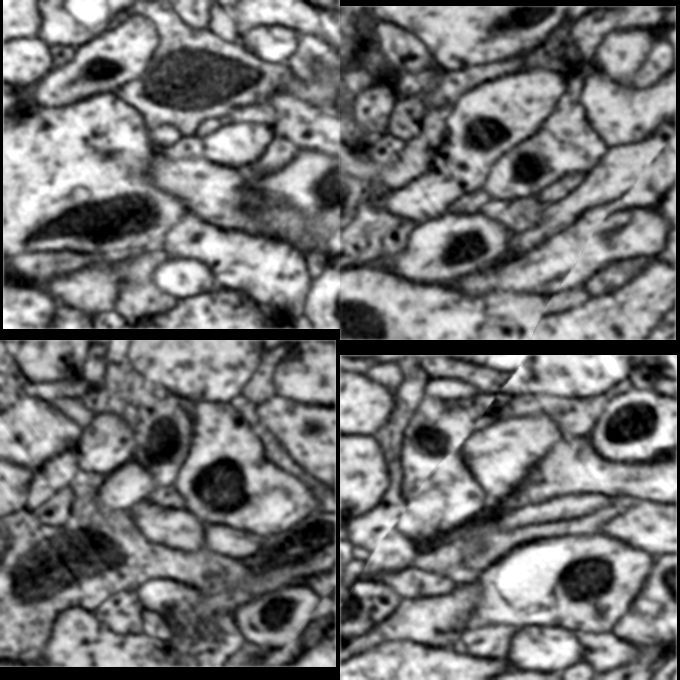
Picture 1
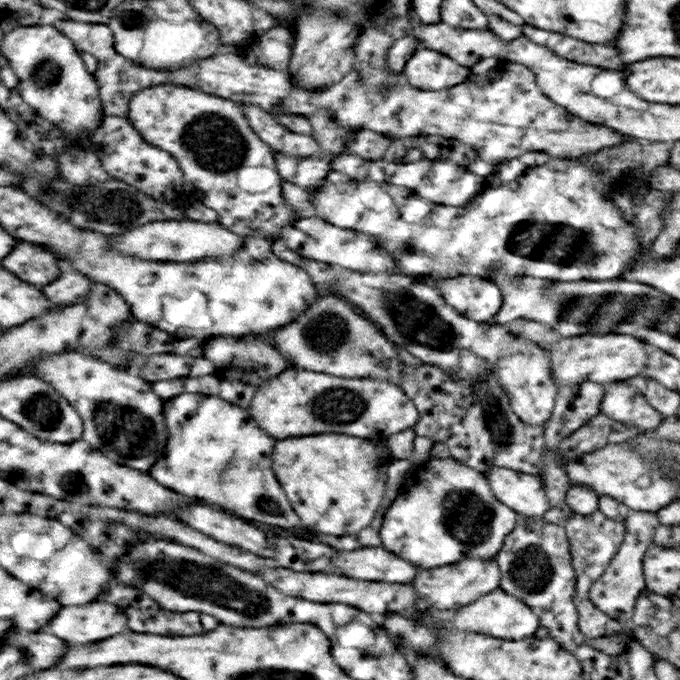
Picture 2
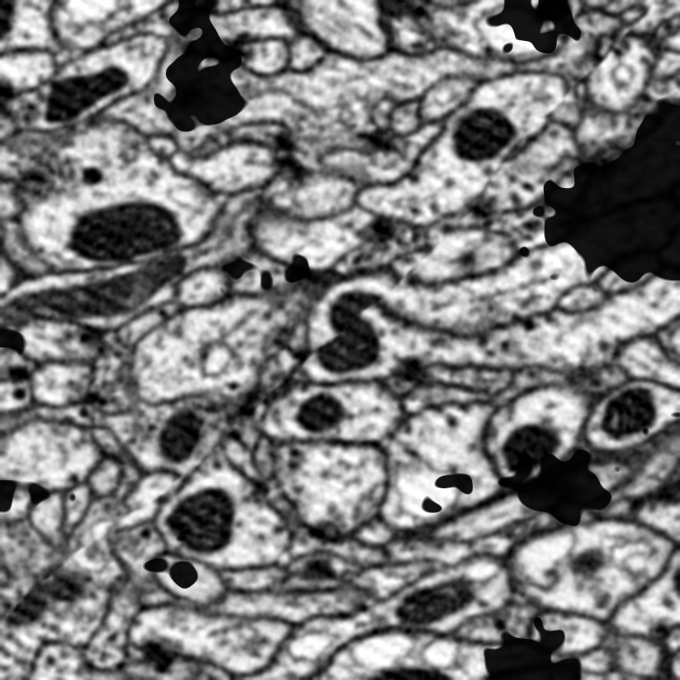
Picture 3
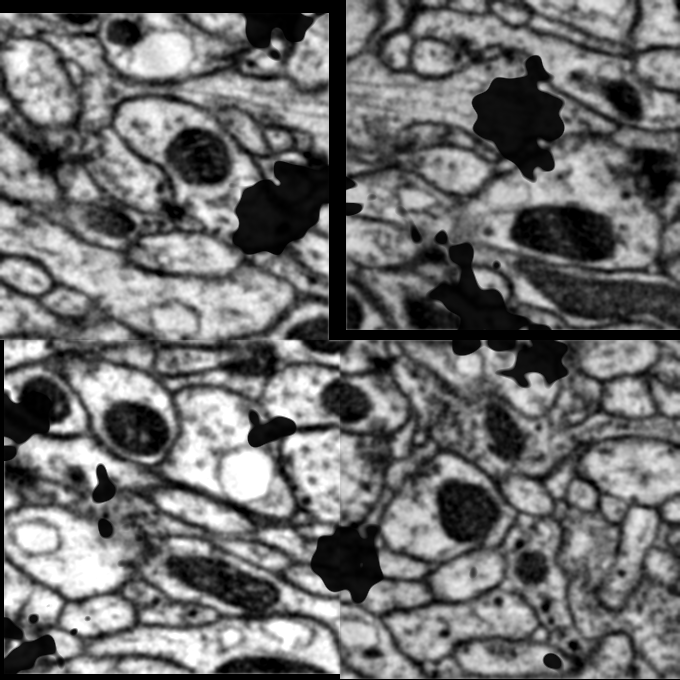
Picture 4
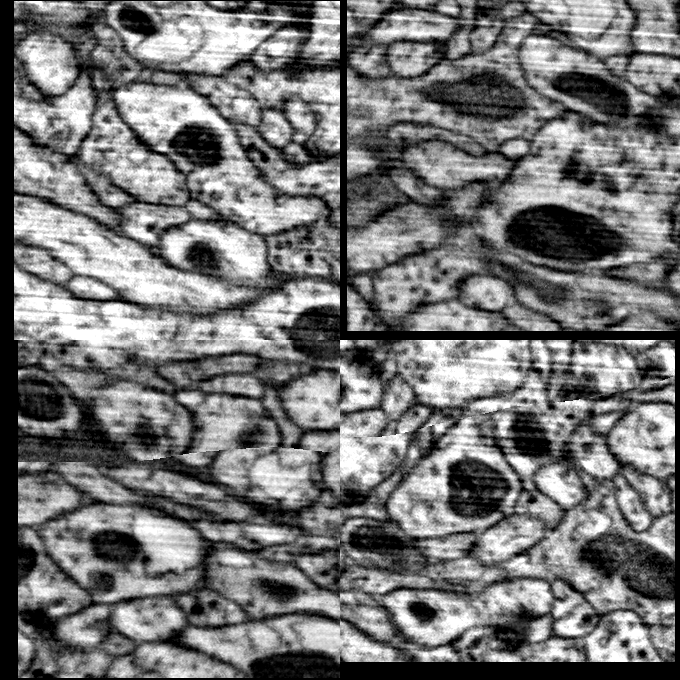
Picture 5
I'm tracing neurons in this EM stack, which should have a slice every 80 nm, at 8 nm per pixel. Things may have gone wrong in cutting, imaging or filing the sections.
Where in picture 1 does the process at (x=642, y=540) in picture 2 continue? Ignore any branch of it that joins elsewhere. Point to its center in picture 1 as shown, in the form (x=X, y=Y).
(x=57, y=473)

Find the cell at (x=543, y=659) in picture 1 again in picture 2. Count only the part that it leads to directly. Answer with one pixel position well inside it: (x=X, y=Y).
(x=97, y=622)

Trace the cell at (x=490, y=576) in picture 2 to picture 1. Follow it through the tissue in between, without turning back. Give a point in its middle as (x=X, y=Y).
(x=176, y=529)

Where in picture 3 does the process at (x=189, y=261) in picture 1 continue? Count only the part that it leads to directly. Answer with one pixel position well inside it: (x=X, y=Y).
(x=203, y=288)

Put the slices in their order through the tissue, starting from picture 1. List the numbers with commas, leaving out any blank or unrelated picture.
1, 5, 3, 4, 2

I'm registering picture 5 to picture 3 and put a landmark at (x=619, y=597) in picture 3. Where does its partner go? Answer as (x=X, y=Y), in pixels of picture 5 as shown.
(x=86, y=582)

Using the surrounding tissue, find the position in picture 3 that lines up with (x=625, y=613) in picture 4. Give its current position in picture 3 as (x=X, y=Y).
(x=44, y=624)

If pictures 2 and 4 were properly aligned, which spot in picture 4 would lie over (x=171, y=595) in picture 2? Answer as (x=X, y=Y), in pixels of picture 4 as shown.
(x=174, y=588)

